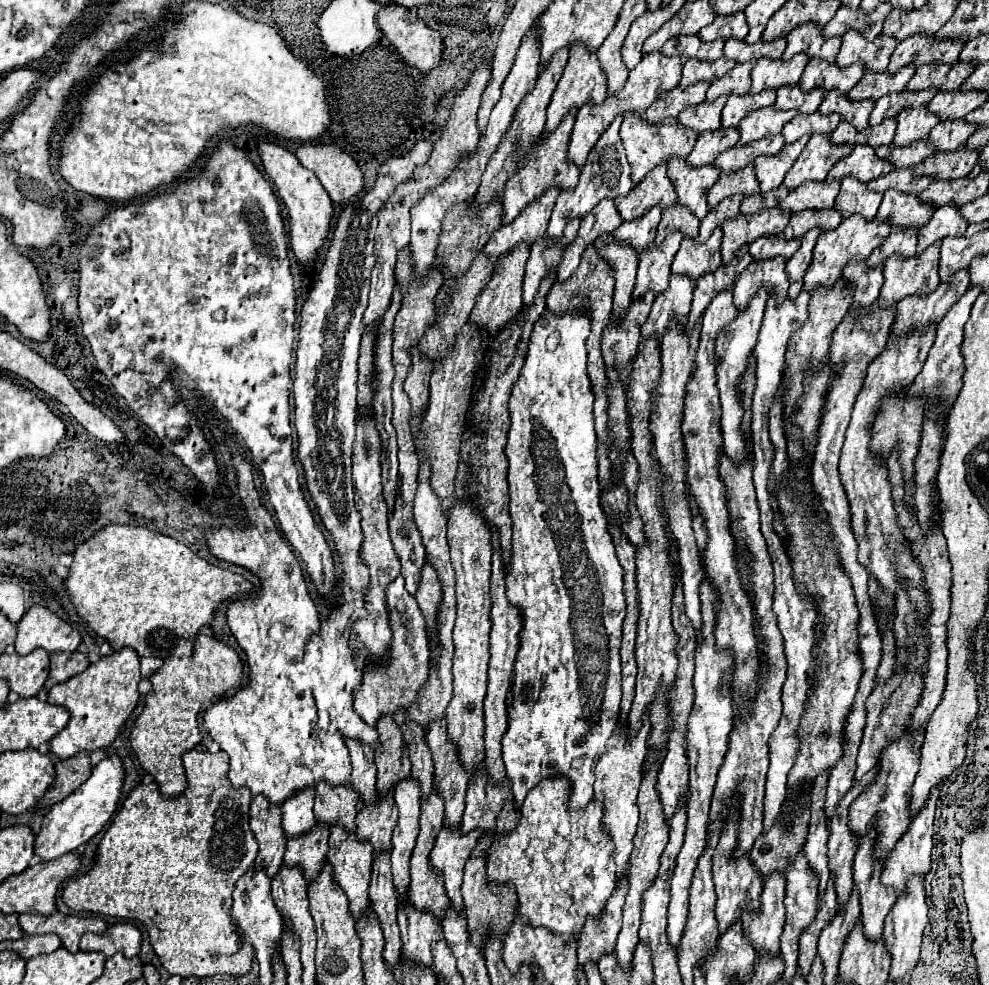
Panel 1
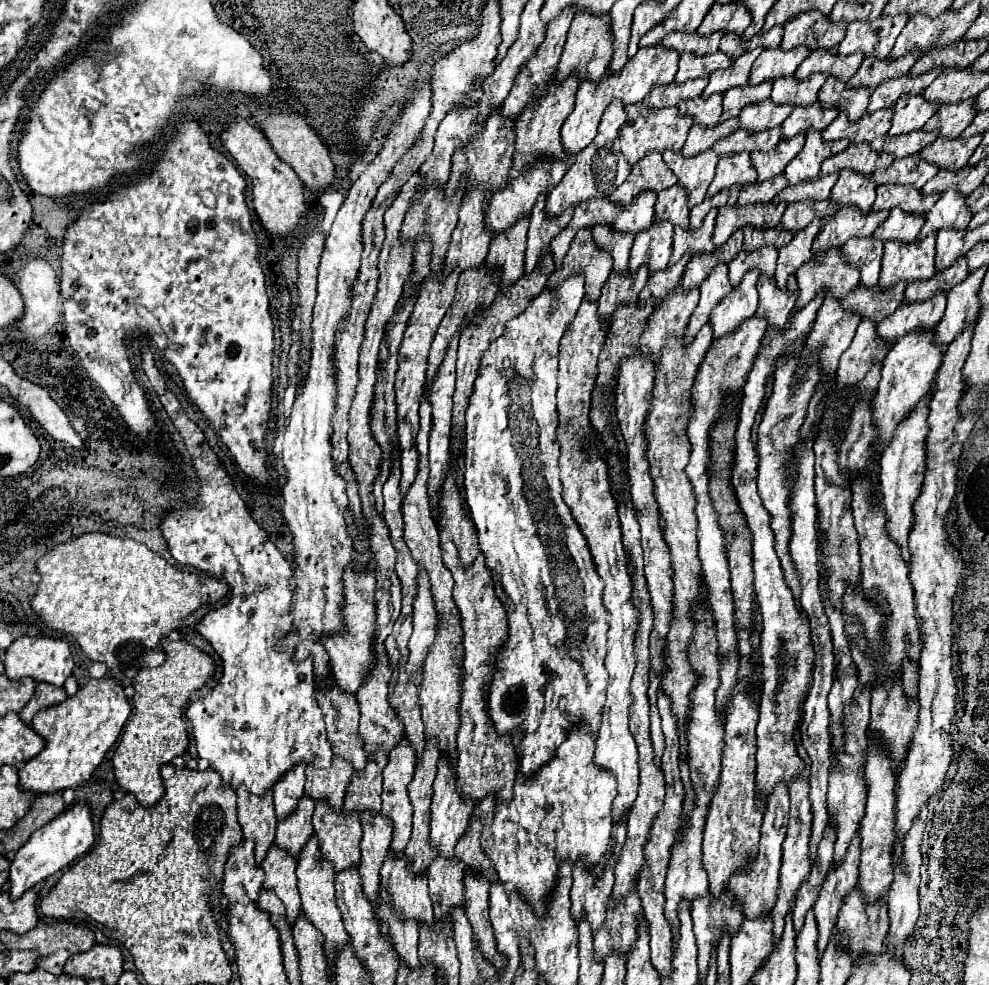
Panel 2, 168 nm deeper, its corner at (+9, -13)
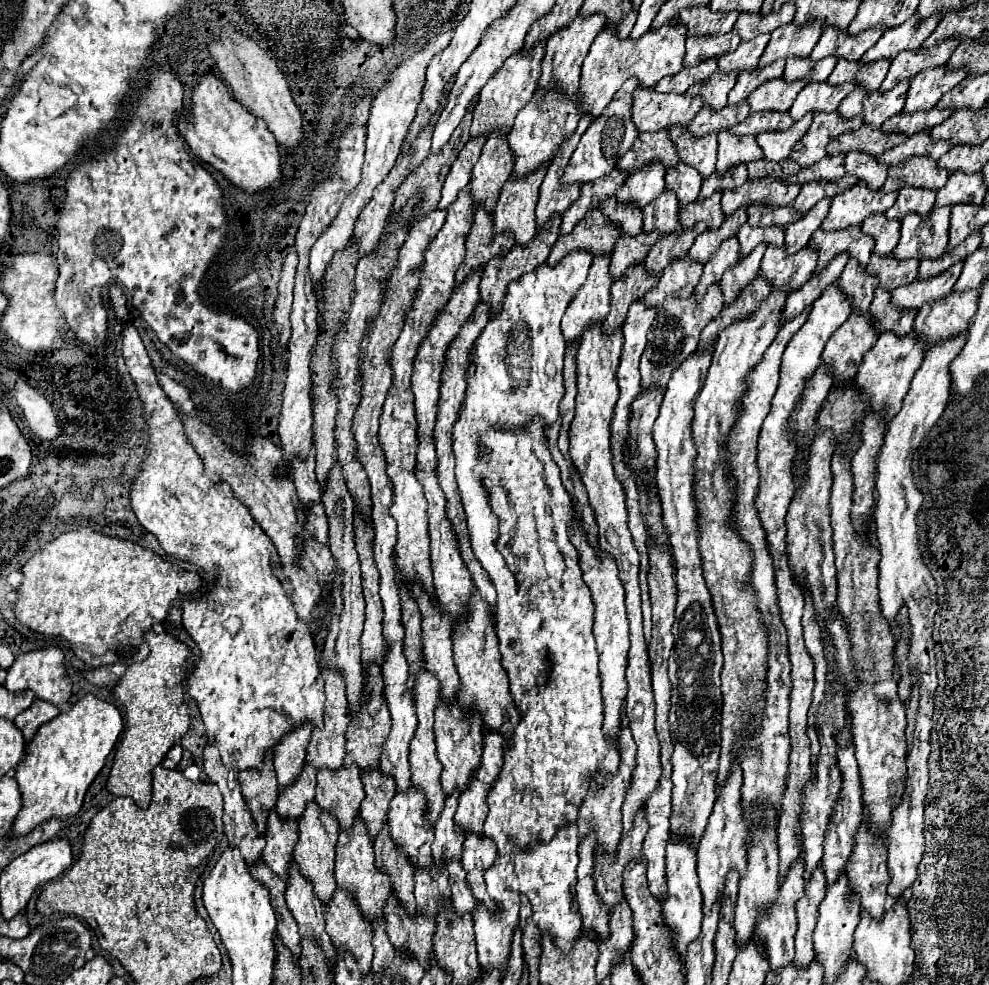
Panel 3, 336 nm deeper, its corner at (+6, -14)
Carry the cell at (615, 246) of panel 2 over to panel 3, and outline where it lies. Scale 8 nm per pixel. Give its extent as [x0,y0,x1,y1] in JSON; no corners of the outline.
[599,197,643,235]

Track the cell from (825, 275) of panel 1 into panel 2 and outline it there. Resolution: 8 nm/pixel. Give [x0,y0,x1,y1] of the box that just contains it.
[812,206,888,252]

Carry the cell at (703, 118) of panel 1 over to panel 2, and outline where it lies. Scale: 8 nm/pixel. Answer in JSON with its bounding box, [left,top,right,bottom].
[678,94,722,126]

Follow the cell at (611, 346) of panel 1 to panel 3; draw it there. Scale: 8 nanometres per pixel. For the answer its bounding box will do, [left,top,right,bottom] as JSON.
[609,233,659,279]

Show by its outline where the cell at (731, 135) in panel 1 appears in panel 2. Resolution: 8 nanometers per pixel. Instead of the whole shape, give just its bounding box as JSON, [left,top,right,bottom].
[682,118,740,156]

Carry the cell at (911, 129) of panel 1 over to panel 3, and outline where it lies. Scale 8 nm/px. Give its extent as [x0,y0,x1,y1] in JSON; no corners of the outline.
[903,67,965,115]

